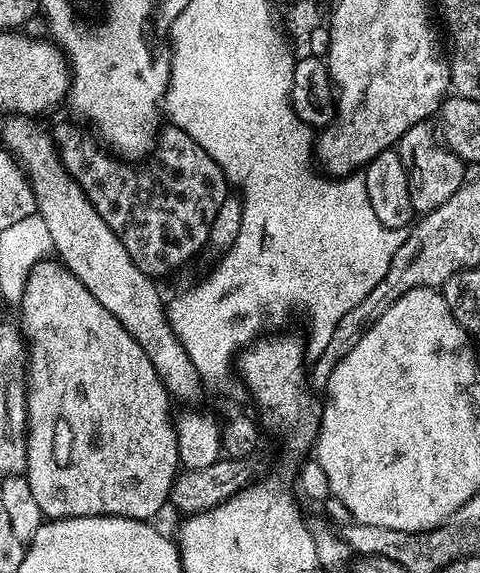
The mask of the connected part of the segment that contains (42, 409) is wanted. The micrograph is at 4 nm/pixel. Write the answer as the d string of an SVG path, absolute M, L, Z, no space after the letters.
M43 261L43 262L40 262L40 263L38 263L38 264L36 264L36 265L35 265L35 266L34 266L34 267L33 267L33 268L32 268L32 269L31 269L31 270L30 270L30 276L28 276L28 278L26 278L26 288L25 288L25 289L24 289L24 293L23 293L23 294L22 294L22 302L21 302L21 304L20 304L20 310L22 310L22 319L21 319L21 318L20 318L20 330L21 330L21 332L22 332L22 334L23 334L23 336L24 336L24 338L25 338L25 340L26 340L26 345L27 345L27 348L28 348L28 362L27 362L27 364L26 364L26 373L25 373L25 376L24 376L24 378L25 378L25 380L26 380L26 470L25 470L25 472L24 472L24 478L26 478L26 480L27 480L27 481L28 481L28 485L29 485L29 486L30 486L30 488L31 488L31 489L32 489L32 497L36 497L36 505L40 505L40 509L41 509L41 510L42 510L42 514L43 514L43 516L45 516L45 518L46 518L46 519L47 519L47 520L52 520L52 519L71 519L71 518L72 518L72 517L96 517L96 516L97 516L97 515L115 515L115 516L116 516L116 517L124 517L124 518L125 518L125 519L137 519L137 520L139 520L139 521L150 521L150 520L153 520L153 519L150 519L150 518L152 518L152 517L153 517L153 515L154 515L154 514L156 514L156 513L157 513L157 511L158 511L158 510L160 510L160 509L161 509L161 507L162 507L162 506L164 506L164 505L165 505L165 506L167 506L167 503L168 503L168 500L169 500L169 497L170 497L170 490L171 490L171 489L172 489L172 485L173 485L173 484L174 484L174 481L175 481L175 479L177 479L177 478L178 478L178 476L179 476L179 474L180 474L180 464L179 464L179 461L178 461L178 428L177 428L177 426L176 426L176 419L175 419L175 416L174 416L174 415L173 415L173 414L172 414L172 415L171 415L171 416L170 416L170 403L171 403L171 404L172 404L172 396L170 396L170 394L169 394L169 393L167 393L167 392L166 392L166 386L164 386L164 384L162 384L162 383L161 383L161 381L159 381L159 380L158 380L158 374L157 374L157 373L156 373L156 369L155 369L155 368L154 368L154 366L153 366L153 365L152 365L152 361L148 361L148 353L144 353L144 349L140 349L140 345L139 345L139 344L138 344L138 343L137 343L137 342L136 342L136 341L135 341L135 340L134 340L134 338L133 338L133 337L131 337L131 335L130 335L130 334L129 334L129 333L128 333L128 329L124 329L124 325L120 325L120 321L119 321L119 320L118 320L118 319L117 319L117 318L116 318L116 317L112 317L112 313L111 313L111 312L110 312L110 311L109 311L109 310L108 310L108 309L104 309L104 305L100 305L100 301L96 301L96 297L95 297L95 296L94 296L94 295L93 295L93 294L92 294L92 293L88 293L88 289L87 289L87 288L86 288L86 286L85 286L85 285L83 285L83 284L82 284L82 283L81 283L81 282L80 282L80 281L79 281L79 280L78 280L78 279L77 279L77 277L76 277L76 276L75 276L75 275L73 275L73 274L72 274L72 273L71 273L71 272L70 272L70 270L68 270L68 269L67 269L67 267L64 267L64 266L62 266L62 264L61 264L61 263L60 263L60 262L58 262L58 261L53 261L53 263L50 263L50 262L51 262L51 261Z

